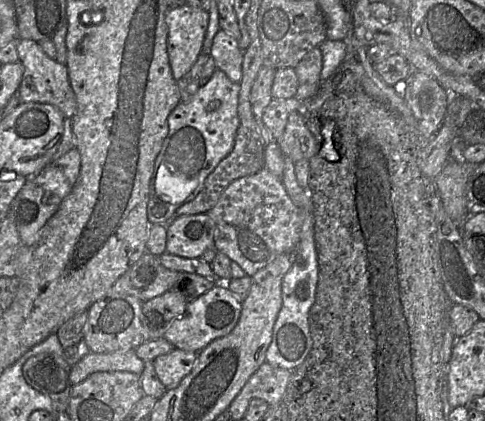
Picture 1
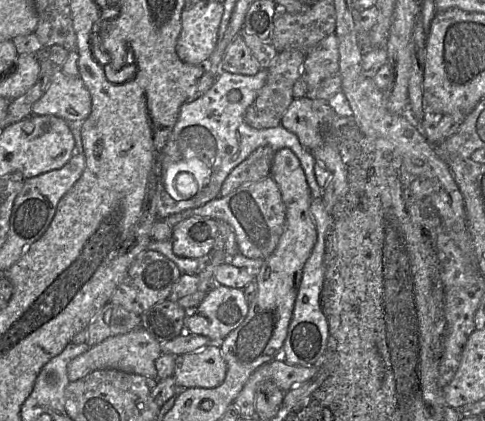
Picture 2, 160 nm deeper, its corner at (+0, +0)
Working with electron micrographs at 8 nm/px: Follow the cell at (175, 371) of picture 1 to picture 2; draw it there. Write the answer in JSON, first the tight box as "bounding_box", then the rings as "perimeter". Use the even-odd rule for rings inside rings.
{"bounding_box":[173,344,226,389],"perimeter":[[[219,344],[176,356],[173,377],[179,389],[214,388],[225,379],[226,362]]]}

